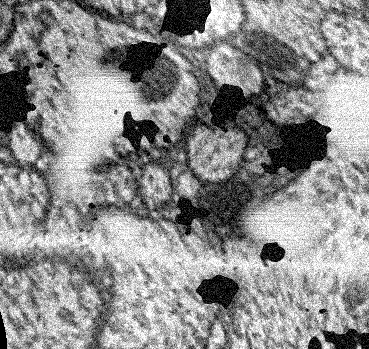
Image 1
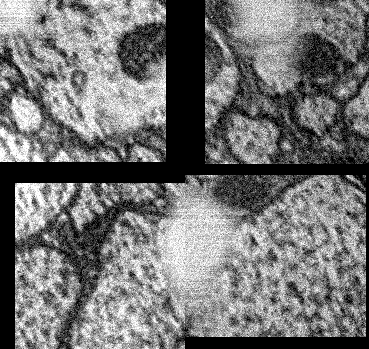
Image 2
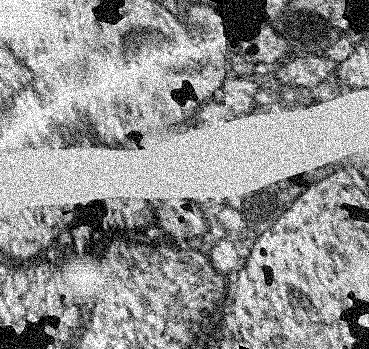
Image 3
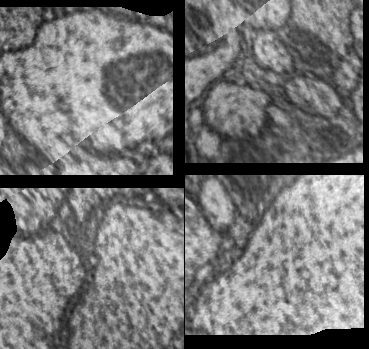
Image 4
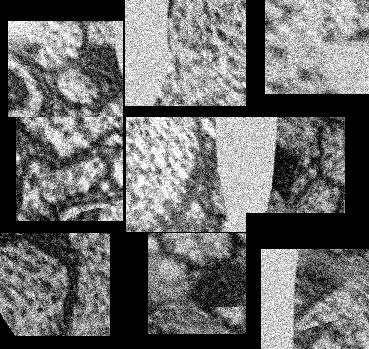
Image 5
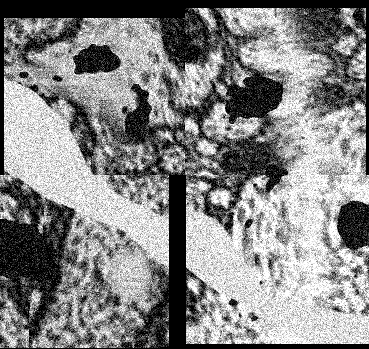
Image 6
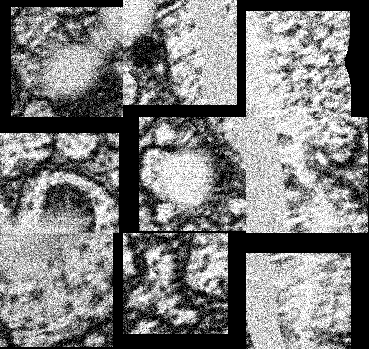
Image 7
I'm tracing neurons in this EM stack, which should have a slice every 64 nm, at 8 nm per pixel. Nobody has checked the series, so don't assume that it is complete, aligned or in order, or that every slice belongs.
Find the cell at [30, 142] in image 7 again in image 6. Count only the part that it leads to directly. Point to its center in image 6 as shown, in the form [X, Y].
[250, 12]

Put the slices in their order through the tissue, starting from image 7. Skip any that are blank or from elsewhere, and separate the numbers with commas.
7, 6, 5, 4, 3, 2, 1

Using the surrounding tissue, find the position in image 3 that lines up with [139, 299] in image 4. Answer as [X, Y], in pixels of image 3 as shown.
[141, 341]

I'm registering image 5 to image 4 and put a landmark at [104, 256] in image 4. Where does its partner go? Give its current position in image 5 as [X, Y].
[80, 249]

